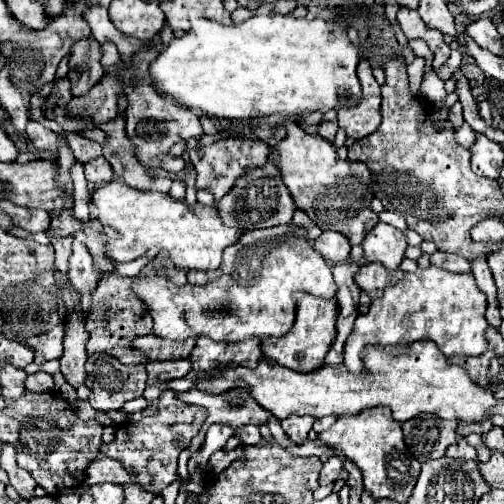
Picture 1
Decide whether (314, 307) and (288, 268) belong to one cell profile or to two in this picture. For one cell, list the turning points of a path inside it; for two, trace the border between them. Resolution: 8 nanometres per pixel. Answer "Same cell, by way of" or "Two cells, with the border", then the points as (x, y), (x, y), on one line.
Two cells, with the border (269, 338), (280, 338), (291, 331), (294, 319), (296, 318), (296, 304), (294, 301), (296, 293), (312, 294), (313, 296), (326, 299), (336, 298)

